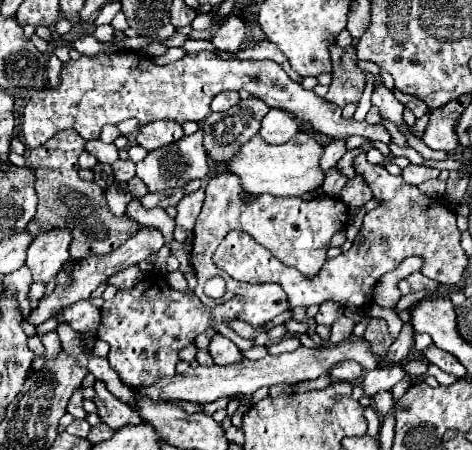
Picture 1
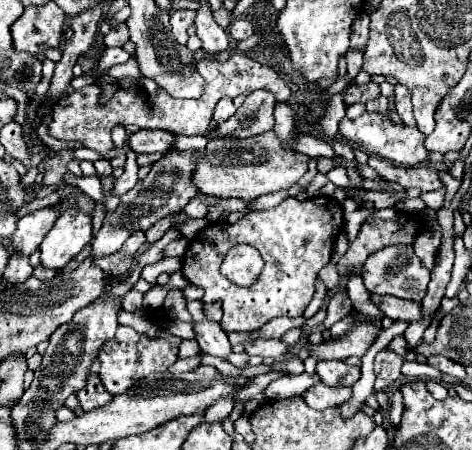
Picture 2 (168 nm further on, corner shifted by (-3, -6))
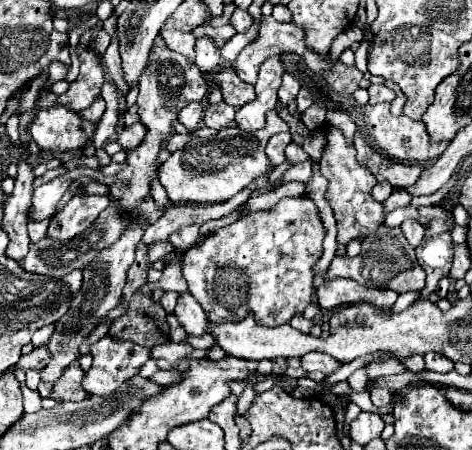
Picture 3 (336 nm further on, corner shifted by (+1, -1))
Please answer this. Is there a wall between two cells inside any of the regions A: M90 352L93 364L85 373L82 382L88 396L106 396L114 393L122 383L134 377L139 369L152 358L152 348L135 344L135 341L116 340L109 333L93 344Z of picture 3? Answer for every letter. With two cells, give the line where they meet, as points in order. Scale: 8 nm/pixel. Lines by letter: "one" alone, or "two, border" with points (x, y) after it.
A: one

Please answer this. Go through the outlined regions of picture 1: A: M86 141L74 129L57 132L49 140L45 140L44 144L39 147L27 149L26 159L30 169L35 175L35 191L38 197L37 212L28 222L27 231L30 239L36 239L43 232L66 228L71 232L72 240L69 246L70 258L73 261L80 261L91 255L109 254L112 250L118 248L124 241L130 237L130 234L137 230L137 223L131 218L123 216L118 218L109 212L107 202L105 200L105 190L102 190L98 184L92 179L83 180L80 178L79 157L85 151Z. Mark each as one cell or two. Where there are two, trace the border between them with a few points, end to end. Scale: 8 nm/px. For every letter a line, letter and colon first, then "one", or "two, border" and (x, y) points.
A: one

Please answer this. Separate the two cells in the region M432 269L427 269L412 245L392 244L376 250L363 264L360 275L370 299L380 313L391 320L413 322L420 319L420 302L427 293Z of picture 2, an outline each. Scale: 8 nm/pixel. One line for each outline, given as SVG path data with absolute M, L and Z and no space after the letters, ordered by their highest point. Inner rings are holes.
M392 244L376 250L363 264L360 275L369 293L421 302L427 293L432 269L427 269L412 245Z
M370 293L370 299L379 308L380 313L391 320L413 322L420 319L420 303L391 296Z

